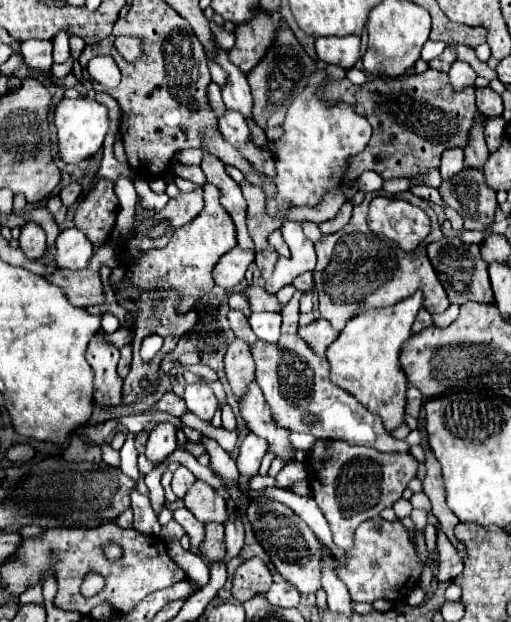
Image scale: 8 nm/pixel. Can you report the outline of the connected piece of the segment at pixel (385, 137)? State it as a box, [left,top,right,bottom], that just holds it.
[320,70,478,180]

